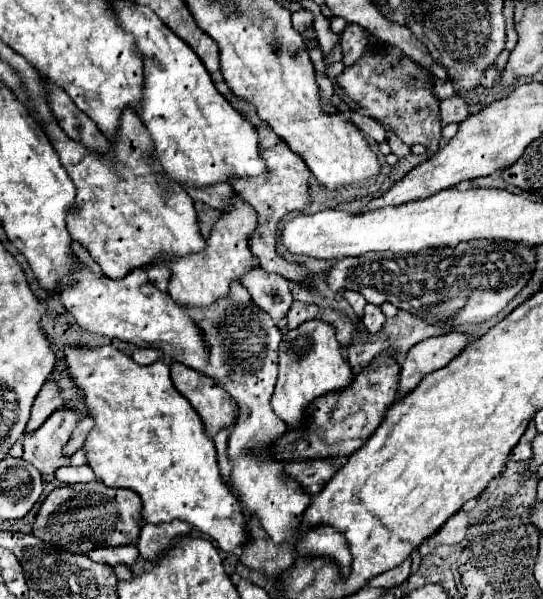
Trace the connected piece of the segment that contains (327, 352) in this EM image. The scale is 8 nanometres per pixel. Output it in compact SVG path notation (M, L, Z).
M308 320L296 330L288 330L280 344L280 374L272 394L272 410L288 426L296 426L304 418L304 406L314 398L346 388L354 380L354 372L348 360L342 356L340 342L336 340L336 328L322 320Z

